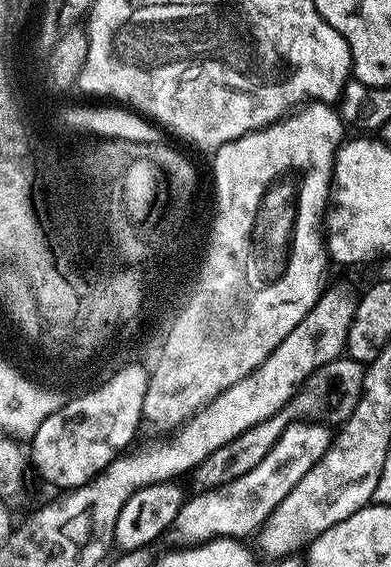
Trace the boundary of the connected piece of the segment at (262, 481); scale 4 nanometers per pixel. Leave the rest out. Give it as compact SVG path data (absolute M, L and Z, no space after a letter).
M260 461L251 472L236 477L228 484L197 492L198 503L187 498L183 507L176 513L172 535L175 535L182 545L209 543L211 539L223 537L245 540L245 535L251 536L258 531L302 477L302 471L278 471L278 463Z

